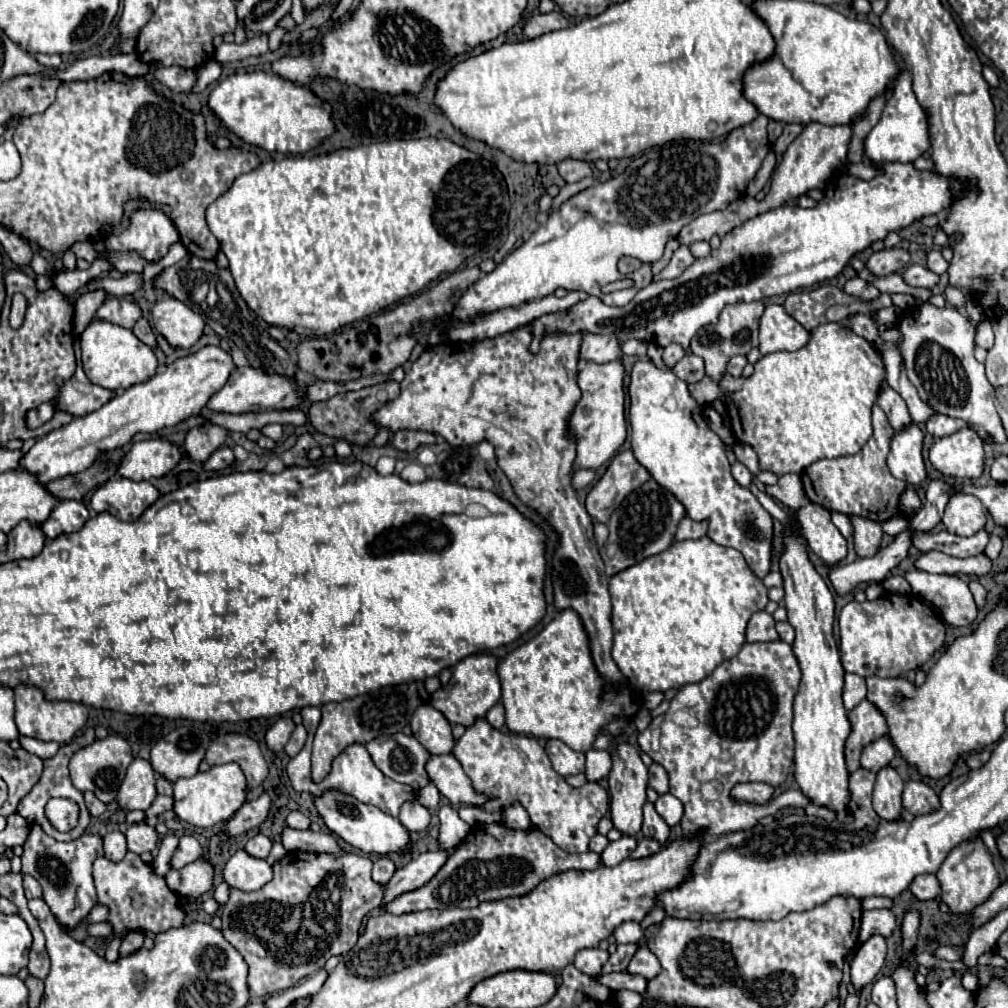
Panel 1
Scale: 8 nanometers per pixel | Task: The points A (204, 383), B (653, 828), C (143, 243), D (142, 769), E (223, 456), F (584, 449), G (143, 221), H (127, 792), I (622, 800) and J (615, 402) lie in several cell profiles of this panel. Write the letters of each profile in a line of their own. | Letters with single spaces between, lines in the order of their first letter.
A
B
C G
D H
E
F J
I

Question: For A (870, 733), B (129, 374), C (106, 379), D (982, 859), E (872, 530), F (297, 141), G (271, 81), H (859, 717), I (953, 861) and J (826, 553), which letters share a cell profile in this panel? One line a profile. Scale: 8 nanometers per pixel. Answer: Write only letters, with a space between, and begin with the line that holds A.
A H
B C
D I
E
F G
J

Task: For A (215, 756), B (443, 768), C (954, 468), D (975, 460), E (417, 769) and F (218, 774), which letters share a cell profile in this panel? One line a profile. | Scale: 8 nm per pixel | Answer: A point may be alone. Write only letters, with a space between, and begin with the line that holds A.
A
B
C D
E
F

